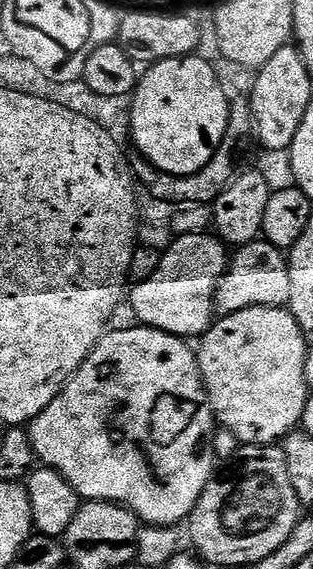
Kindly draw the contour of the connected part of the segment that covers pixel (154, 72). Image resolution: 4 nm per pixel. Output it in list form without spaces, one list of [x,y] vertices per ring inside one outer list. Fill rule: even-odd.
[[[198,56],[168,58],[152,63],[146,70],[149,71],[140,75],[137,89],[131,95],[133,107],[129,110],[128,129],[131,131],[132,149],[163,174],[173,174],[177,178],[198,174],[213,159],[219,144],[227,138],[230,100],[219,86],[213,63],[204,62]]]

